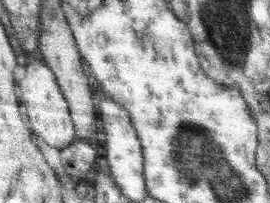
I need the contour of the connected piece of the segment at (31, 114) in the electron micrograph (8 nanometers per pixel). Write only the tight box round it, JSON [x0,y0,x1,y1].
[17,59,77,149]

